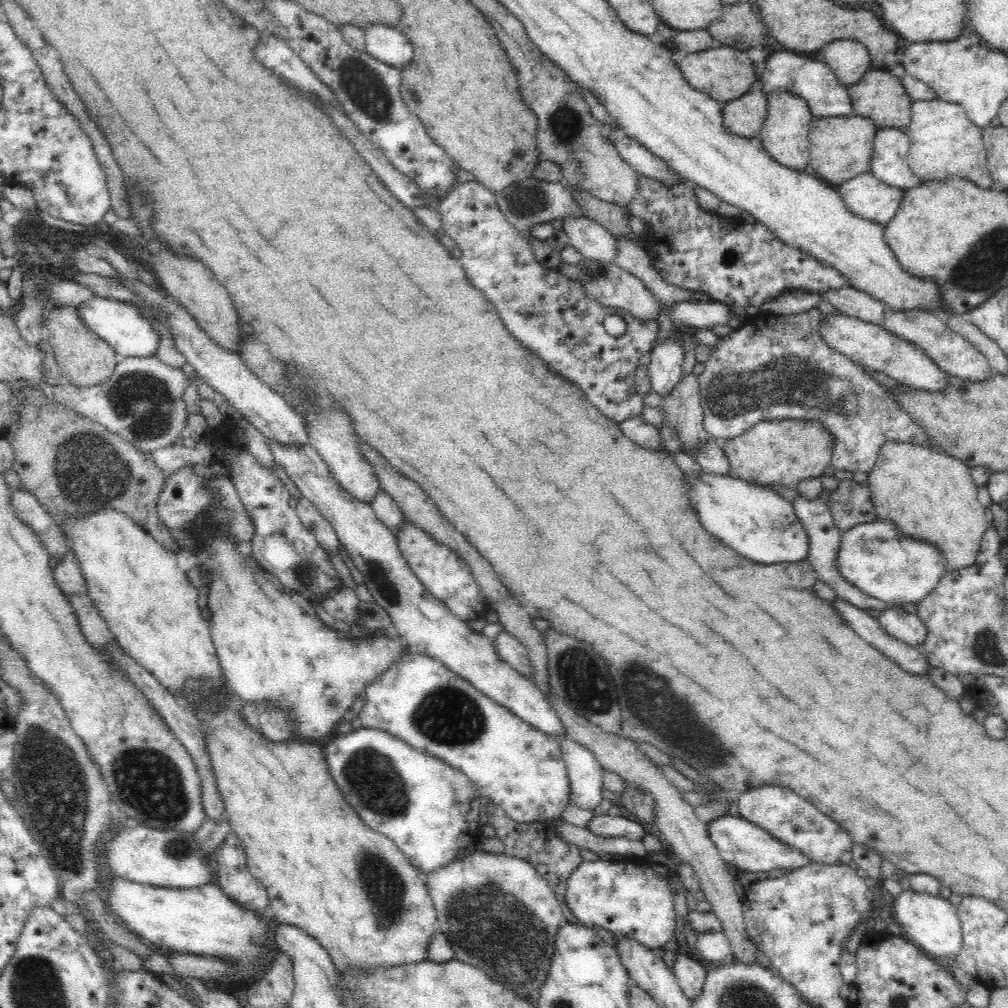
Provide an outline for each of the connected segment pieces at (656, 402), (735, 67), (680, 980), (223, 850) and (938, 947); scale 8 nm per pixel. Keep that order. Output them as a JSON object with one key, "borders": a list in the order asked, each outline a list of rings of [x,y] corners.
{"borders":[[[[694,373],[683,375],[680,382],[672,388],[672,392],[666,396],[659,396],[658,393],[650,390],[644,396],[643,404],[652,406],[660,410],[663,416],[662,432],[670,434],[671,432],[678,435],[681,442],[681,450],[686,454],[692,454],[699,451],[703,444],[714,440],[704,430],[703,410],[701,407],[699,380]]],[[[718,44],[700,52],[677,56],[676,63],[692,89],[706,93],[712,100],[718,102],[727,103],[740,98],[742,94],[748,93],[751,84],[758,80],[756,68],[752,60],[748,58],[746,49],[738,50]]],[[[679,949],[675,956],[676,960],[672,971],[675,974],[677,983],[686,998],[694,1000],[702,992],[708,966],[701,960],[690,957],[688,953],[680,952]]],[[[229,832],[215,850],[218,886],[245,910],[269,914],[269,899],[264,885],[252,876],[240,838]]],[[[902,890],[894,900],[894,919],[902,928],[902,936],[913,942],[931,958],[955,958],[962,948],[962,931],[957,906],[940,895],[916,894],[916,891]]]]}

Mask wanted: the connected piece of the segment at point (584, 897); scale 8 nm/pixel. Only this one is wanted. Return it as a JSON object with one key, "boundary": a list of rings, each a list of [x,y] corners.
{"boundary":[[[646,859],[583,861],[568,877],[565,898],[577,922],[588,928],[603,928],[654,949],[663,949],[675,935],[675,905],[668,877],[656,876]]]}

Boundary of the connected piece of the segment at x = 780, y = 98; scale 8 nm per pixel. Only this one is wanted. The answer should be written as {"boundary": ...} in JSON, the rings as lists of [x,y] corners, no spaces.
{"boundary":[[[790,90],[777,91],[767,95],[767,117],[760,134],[764,150],[776,162],[787,166],[790,170],[806,170],[809,163],[810,141],[808,140],[809,124],[813,119],[807,102],[790,93]]]}

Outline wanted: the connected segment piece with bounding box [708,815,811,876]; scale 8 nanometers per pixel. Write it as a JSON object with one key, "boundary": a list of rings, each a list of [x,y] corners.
{"boundary":[[[726,815],[711,820],[708,823],[708,837],[716,846],[720,858],[724,862],[737,866],[741,871],[757,872],[760,876],[775,868],[786,868],[793,871],[811,863],[811,860],[798,849],[787,846],[780,840],[773,838],[772,835],[758,827],[757,824],[740,816]]]}

